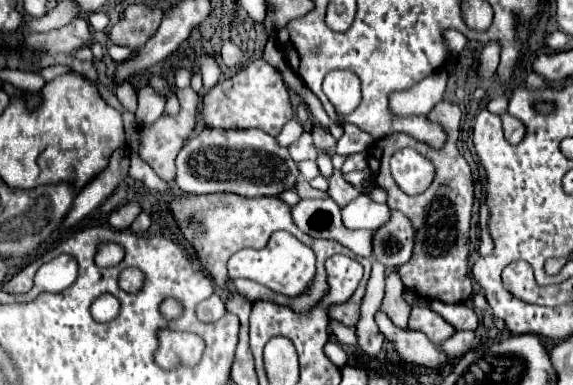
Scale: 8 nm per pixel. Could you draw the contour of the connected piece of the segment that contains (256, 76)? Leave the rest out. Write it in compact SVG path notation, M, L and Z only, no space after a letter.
M264 59L250 63L246 69L236 73L232 79L220 81L204 95L204 119L212 127L234 127L234 129L262 129L268 135L276 137L284 123L294 115L288 89L282 81L282 75L270 67Z

